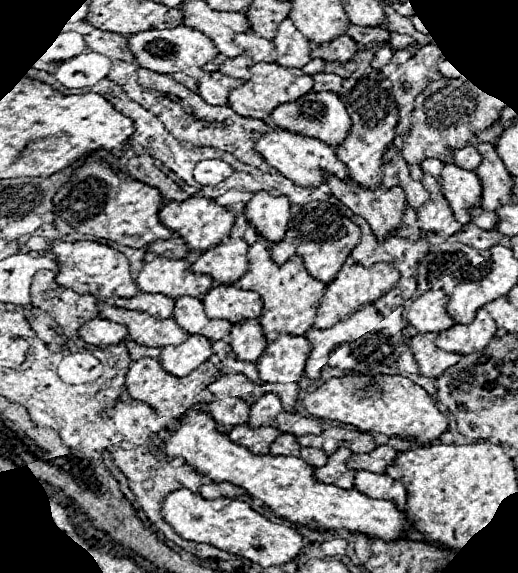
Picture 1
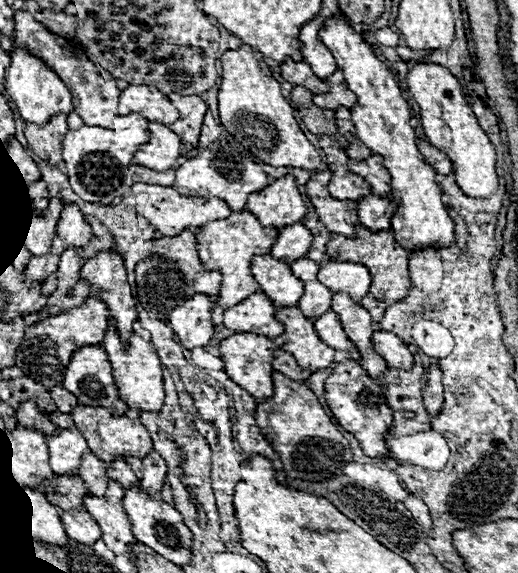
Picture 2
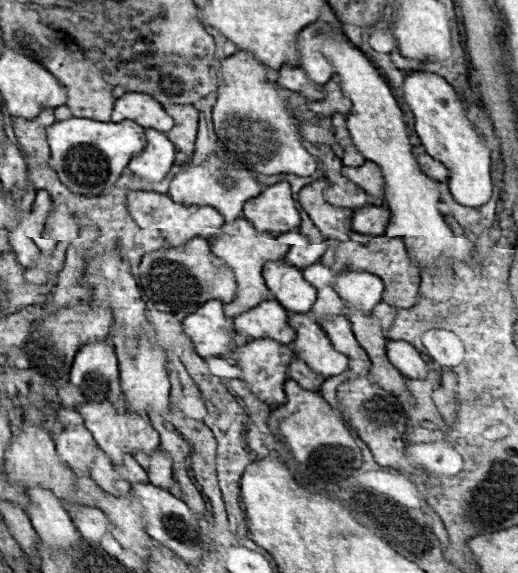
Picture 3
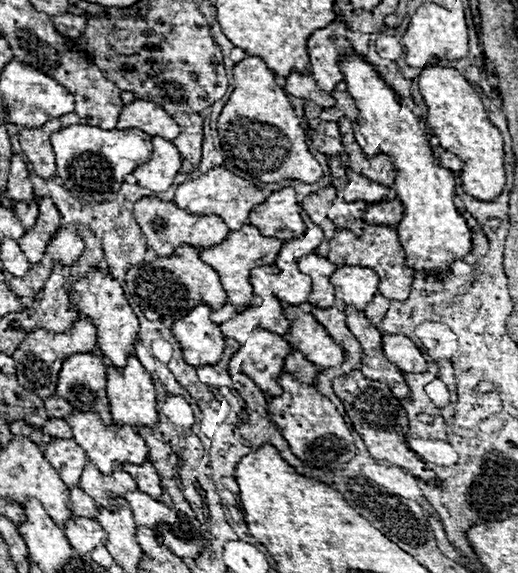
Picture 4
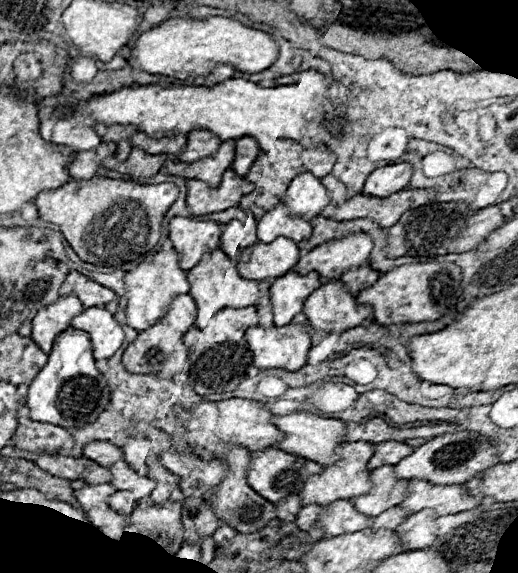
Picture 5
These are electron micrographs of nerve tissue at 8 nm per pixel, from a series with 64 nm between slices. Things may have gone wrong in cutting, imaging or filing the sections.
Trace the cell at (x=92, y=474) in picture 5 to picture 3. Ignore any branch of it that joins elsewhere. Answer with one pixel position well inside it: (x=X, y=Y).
(x=25, y=196)

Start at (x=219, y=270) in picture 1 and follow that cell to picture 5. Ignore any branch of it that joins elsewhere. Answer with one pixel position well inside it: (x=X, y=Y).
(x=289, y=293)

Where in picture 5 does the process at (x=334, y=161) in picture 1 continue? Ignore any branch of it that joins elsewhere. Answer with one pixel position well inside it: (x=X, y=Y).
(x=308, y=435)

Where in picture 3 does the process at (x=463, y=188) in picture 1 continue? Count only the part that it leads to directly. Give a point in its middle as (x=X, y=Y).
(x=28, y=228)

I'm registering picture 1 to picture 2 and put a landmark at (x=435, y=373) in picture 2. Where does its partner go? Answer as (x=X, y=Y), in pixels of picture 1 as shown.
(x=53, y=344)

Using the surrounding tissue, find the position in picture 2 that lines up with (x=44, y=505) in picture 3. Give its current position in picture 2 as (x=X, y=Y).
(x=38, y=513)

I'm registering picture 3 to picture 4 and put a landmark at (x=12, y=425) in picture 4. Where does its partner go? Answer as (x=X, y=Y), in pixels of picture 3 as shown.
(x=25, y=418)

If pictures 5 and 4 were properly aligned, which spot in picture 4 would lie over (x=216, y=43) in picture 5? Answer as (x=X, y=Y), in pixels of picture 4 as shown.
(x=476, y=142)

